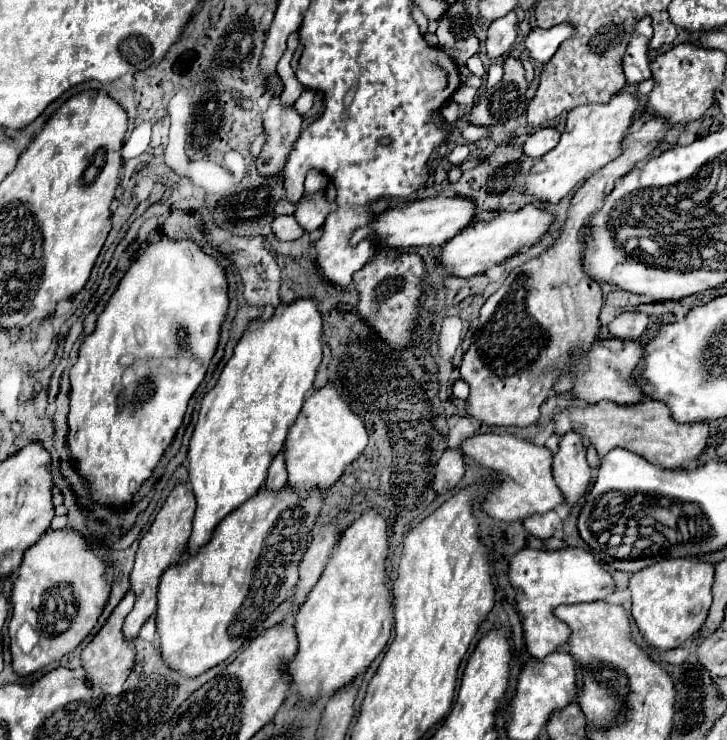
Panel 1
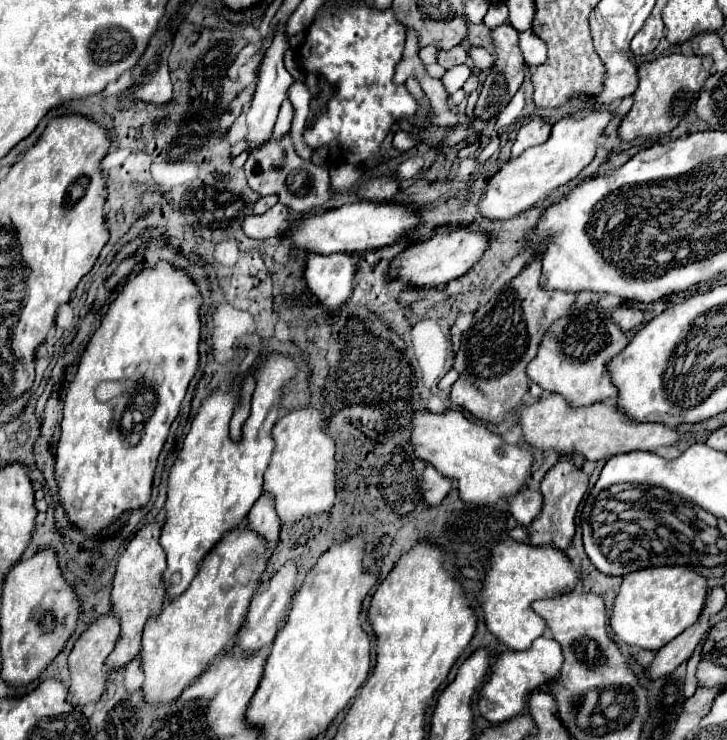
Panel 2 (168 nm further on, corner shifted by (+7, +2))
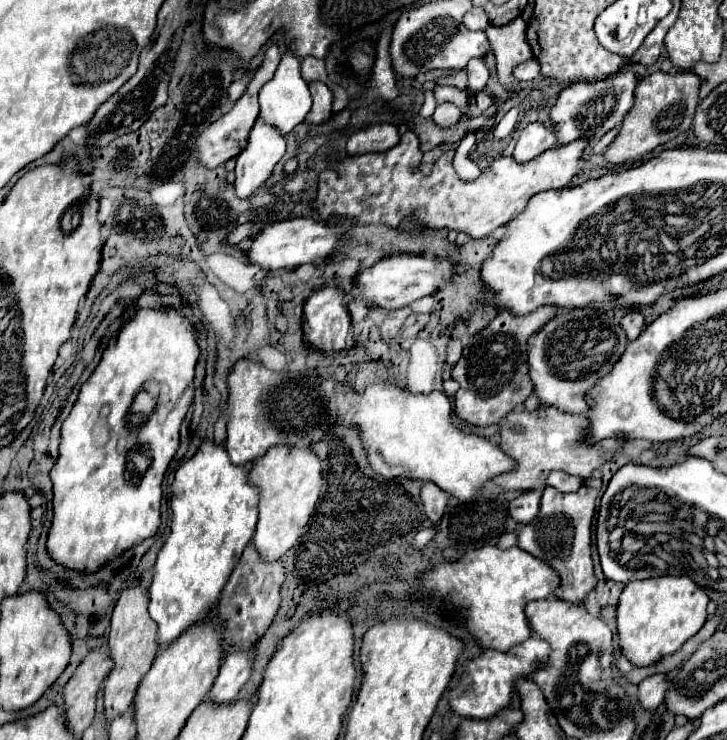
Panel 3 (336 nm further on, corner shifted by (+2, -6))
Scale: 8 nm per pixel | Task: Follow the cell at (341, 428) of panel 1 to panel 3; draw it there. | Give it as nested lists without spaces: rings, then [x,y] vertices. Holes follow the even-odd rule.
[[[273,446],[259,458],[249,474],[251,482],[259,486],[259,522],[253,544],[265,560],[281,558],[301,538],[319,498],[323,486],[321,458],[313,450],[297,450],[291,446]]]

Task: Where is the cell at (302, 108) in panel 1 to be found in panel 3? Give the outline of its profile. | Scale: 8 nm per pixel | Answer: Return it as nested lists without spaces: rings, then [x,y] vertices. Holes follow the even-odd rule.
[[[285,50],[281,56],[281,64],[275,72],[275,76],[261,88],[259,92],[259,104],[261,104],[261,118],[265,118],[267,124],[278,128],[283,135],[289,134],[295,126],[303,122],[312,105],[311,94],[307,88],[307,82],[301,78],[299,72],[299,58]]]

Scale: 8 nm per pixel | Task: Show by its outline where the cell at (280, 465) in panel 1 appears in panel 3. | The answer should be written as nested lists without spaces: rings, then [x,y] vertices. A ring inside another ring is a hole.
[[[249,542],[243,550],[243,556],[235,570],[229,576],[229,582],[225,584],[221,592],[221,602],[219,602],[219,618],[225,622],[227,630],[223,636],[223,650],[229,654],[235,646],[247,646],[247,642],[257,642],[269,624],[273,622],[273,616],[279,610],[279,590],[285,580],[285,568],[281,560],[263,560],[263,556],[257,552],[253,542]]]

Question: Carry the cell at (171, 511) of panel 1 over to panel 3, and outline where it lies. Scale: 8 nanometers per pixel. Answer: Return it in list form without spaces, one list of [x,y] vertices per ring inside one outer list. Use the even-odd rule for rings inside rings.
[[[135,578],[119,596],[113,618],[111,618],[111,632],[109,632],[109,648],[113,656],[113,670],[105,682],[105,714],[107,720],[111,722],[117,714],[125,712],[129,704],[133,704],[137,686],[141,678],[147,674],[159,644],[157,644],[157,624],[151,620],[147,612],[147,602],[149,602],[149,590],[145,588],[145,582],[141,578]]]

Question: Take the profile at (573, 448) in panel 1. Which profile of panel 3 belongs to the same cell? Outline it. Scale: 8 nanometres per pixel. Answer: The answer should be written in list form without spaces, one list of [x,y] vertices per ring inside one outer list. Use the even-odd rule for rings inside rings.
[[[581,486],[571,494],[545,488],[539,514],[519,532],[517,546],[533,554],[535,558],[547,562],[553,570],[559,572],[561,586],[555,596],[573,604],[583,602],[587,592],[591,592],[597,584],[591,562],[591,520],[597,506],[597,494],[599,492],[589,486]]]

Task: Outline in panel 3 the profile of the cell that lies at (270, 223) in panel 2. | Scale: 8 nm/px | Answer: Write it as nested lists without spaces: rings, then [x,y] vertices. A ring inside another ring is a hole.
[[[247,222],[247,224],[237,226],[237,228],[227,236],[227,242],[229,242],[229,244],[239,244],[239,242],[251,240],[251,238],[253,238],[253,226],[255,226],[255,222]]]

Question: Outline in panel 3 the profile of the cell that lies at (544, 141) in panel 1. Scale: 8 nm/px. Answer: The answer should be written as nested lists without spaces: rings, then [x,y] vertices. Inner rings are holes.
[[[533,122],[527,128],[523,128],[523,132],[519,134],[513,158],[517,162],[527,162],[539,156],[541,152],[553,148],[555,144],[557,144],[555,132],[543,122]]]

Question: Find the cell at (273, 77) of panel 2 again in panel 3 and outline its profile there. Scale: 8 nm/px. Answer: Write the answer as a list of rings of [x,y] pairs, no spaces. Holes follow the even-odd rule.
[[[259,116],[245,150],[237,156],[235,166],[235,192],[239,198],[249,198],[265,180],[271,176],[271,170],[285,154],[285,136],[271,124],[263,122]]]

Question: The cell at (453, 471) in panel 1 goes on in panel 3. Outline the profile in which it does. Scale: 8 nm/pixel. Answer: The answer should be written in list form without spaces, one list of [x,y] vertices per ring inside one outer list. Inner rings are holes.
[[[425,482],[423,488],[421,488],[421,500],[423,500],[423,506],[425,506],[427,518],[431,522],[437,522],[443,516],[449,494],[445,490],[441,490],[439,486],[435,486],[433,482]]]

